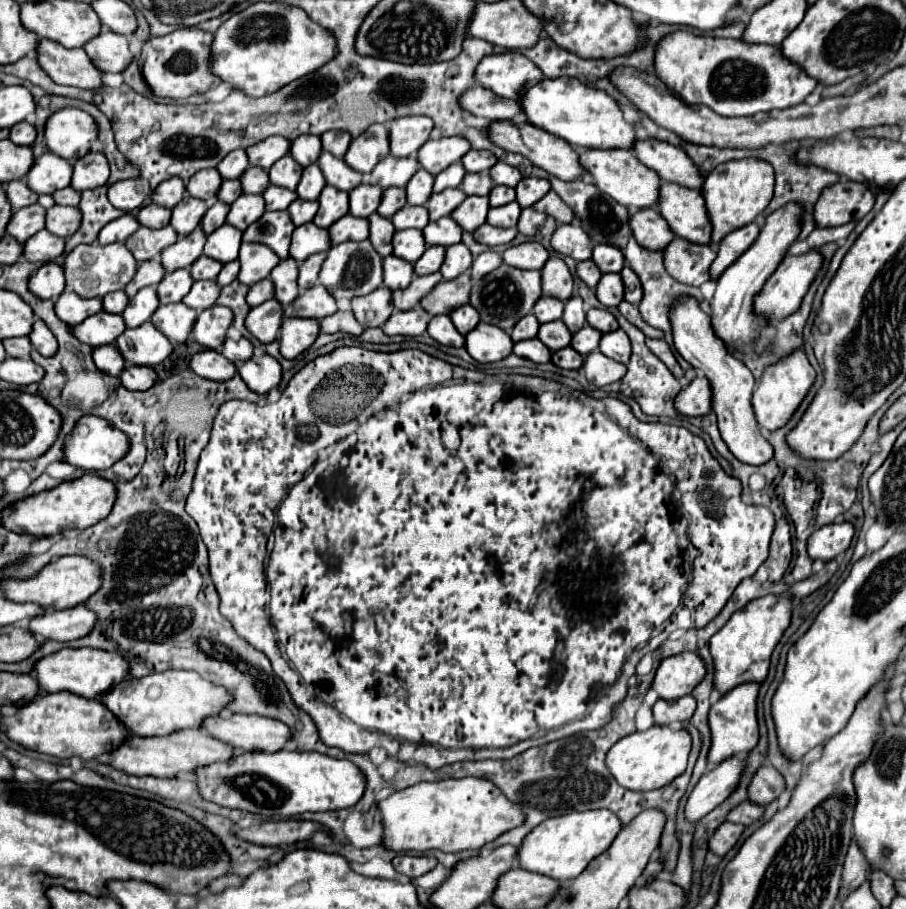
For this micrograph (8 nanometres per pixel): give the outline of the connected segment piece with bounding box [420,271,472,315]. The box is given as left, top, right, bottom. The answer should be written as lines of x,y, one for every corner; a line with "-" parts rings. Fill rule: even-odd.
470,273
458,275
454,281
442,281
438,283
426,299
422,299
422,307
430,315
450,315
454,309
466,305
470,301

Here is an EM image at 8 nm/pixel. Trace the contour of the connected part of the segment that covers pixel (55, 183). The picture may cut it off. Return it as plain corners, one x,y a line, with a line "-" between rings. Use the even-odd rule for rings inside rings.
44,153
42,157
38,157
26,175
26,183
30,185
30,189
40,195
42,193
52,195
54,191
68,187
70,179
72,163
54,153

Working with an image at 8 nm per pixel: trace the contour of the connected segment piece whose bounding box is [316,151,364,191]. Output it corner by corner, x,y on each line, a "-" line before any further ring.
322,151
320,159
316,163
322,169
322,173
326,177
326,183
340,189
340,191
352,191
364,179
362,173
350,169
344,159
338,159
338,157
334,157
334,155
326,153
326,151

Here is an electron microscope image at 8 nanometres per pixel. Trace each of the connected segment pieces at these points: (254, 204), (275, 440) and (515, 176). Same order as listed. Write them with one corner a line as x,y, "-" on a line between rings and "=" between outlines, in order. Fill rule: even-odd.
240,195
228,213
228,223
234,225
240,231
246,231
248,223
254,223
262,217
262,213
266,211
266,203
262,199
262,195
=
338,347
338,349
336,349
336,351
332,351
332,353
330,353
330,355
324,355
324,357
318,357
318,359
314,359
314,361
310,361
310,363
308,363
308,365
306,365
306,367
302,367
302,369
300,369
300,371
298,371
298,373
296,373
296,375
294,375
294,377
292,377
292,379
290,379
290,383
288,383
288,387
286,387
286,389
284,389
284,391
282,391
282,395
280,395
280,399
278,399
278,401
276,401
276,403
266,403
266,405
256,405
256,403
250,403
250,401
240,401
240,399
234,399
234,401
226,401
226,403
224,403
224,405
222,405
222,407
220,407
220,409
218,409
218,415
216,415
216,419
214,419
214,427
212,427
212,435
210,435
210,441
208,441
208,445
206,445
206,447
204,447
204,451
202,451
202,455
200,455
200,461
198,461
198,469
196,469
196,477
194,477
194,485
192,485
192,493
190,493
190,497
188,497
188,501
186,501
186,513
188,513
188,515
190,515
190,517
192,517
192,519
194,519
194,521
196,521
196,523
198,523
198,527
200,527
200,537
202,537
202,541
204,541
204,545
206,545
206,547
208,547
208,555
210,555
210,575
212,575
212,581
214,581
214,587
216,587
216,591
218,591
218,595
220,595
220,613
222,613
222,615
224,615
224,617
226,617
226,619
228,619
228,621
230,621
230,623
232,623
232,625
234,625
234,629
236,629
236,633
238,633
238,635
240,635
240,637
244,637
244,639
246,639
246,641
248,641
248,643
250,643
250,645
252,645
252,647
256,647
256,649
258,649
258,651
262,651
262,653
264,653
264,655
266,655
266,657
268,657
268,659
270,659
270,663
272,663
272,669
274,669
274,673
276,673
276,675
278,675
278,677
280,677
280,679
282,679
282,681
284,681
284,683
286,683
286,685
288,685
288,691
290,691
290,695
292,695
292,699
294,699
294,703
296,703
296,705
298,705
298,707
300,707
300,709
304,709
304,711
306,711
306,713
308,713
308,715
310,715
310,717
312,717
312,719
314,719
314,723
316,723
316,725
318,725
318,731
320,731
320,739
322,739
322,741
324,741
324,743
326,743
326,745
330,745
330,747
340,747
340,749
344,749
344,751
348,751
348,753
368,753
368,751
370,751
370,749
372,749
372,747
384,747
384,749
386,749
386,751
388,751
388,755
390,755
390,757
396,757
396,759
400,759
400,761
410,761
410,759
414,759
414,761
416,761
416,763
424,763
424,765
428,765
428,767
430,767
430,769
440,769
440,767
442,767
442,765
444,765
444,763
446,763
446,765
450,765
450,763
456,763
456,761
480,761
480,759
512,759
512,757
514,757
514,755
518,755
518,753
522,753
522,751
526,751
526,749
528,749
528,747
536,747
536,745
544,745
544,743
550,743
550,741
558,741
558,739
562,739
562,737
568,737
568,735
574,735
574,733
578,733
578,731
588,731
588,729
600,729
600,727
604,727
604,725
606,725
606,723
608,723
608,719
610,719
610,717
612,717
612,715
614,715
614,709
616,709
616,705
618,705
618,703
622,703
622,701
624,701
624,697
626,697
626,689
628,689
628,677
632,677
632,675
634,675
634,667
636,667
636,663
638,663
638,661
640,661
640,659
642,659
642,657
644,657
644,655
646,655
646,653
650,653
650,651
654,651
654,649
658,649
658,647
660,647
660,645
662,645
662,641
664,641
664,639
666,639
666,637
668,637
668,635
670,635
670,633
672,633
672,631
674,631
674,629
692,629
692,627
696,627
696,629
698,629
698,627
704,627
704,625
708,625
708,623
710,623
710,621
712,621
712,619
714,619
714,617
716,617
716,615
718,615
718,613
720,613
720,611
722,611
722,607
724,607
724,605
726,605
726,601
728,601
728,599
730,599
730,597
732,597
732,593
734,593
734,589
736,589
736,587
738,587
738,583
740,583
740,581
742,581
742,579
746,579
746,577
752,577
752,575
754,575
754,573
756,573
756,571
758,571
758,567
760,567
760,565
762,565
762,563
764,563
764,561
766,561
766,559
768,559
768,547
770,547
770,537
772,537
772,531
774,531
774,523
776,523
776,519
774,519
774,515
772,515
772,511
770,511
770,509
768,509
768,507
762,507
762,505
746,505
746,503
744,503
744,501
742,501
742,483
740,483
740,481
738,481
738,479
736,479
736,477
730,477
730,475
726,475
726,473
724,473
724,469
722,469
722,467
720,467
720,463
718,463
718,461
716,461
716,459
714,459
714,457
712,457
712,455
710,455
710,451
708,451
708,447
706,447
706,443
704,443
704,439
702,439
702,437
698,437
698,435
692,435
692,433
690,433
690,431
688,431
688,429
684,429
684,427
676,427
676,425
664,425
664,423
642,423
642,421
638,421
638,419
636,419
636,417
634,417
634,415
632,415
632,411
630,411
630,407
628,407
628,405
626,405
626,403
622,403
622,401
620,401
620,399
604,399
604,405
606,405
606,413
600,413
600,411
596,411
596,409
594,409
594,407
588,407
588,405
584,405
584,403
582,403
582,401
580,401
580,399
578,399
578,397
574,397
574,395
572,395
572,393
570,393
570,391
568,391
568,387
564,387
564,385
560,385
560,383
554,383
554,381
546,381
546,379
538,379
538,377
532,377
532,376
524,376
524,375
486,375
486,374
484,374
484,373
483,373
483,372
481,372
481,371
478,371
478,370
477,370
477,371
475,371
475,370
466,370
466,369
460,369
460,367
452,367
452,365
450,365
450,363
446,363
446,361
442,361
442,359
436,359
436,357
432,357
432,355
428,355
428,353
424,353
424,351
420,351
420,349
402,349
402,351
394,351
394,353
378,353
378,351
366,351
366,349
364,349
364,347
-
610,459
614,459
614,473
616,473
616,475
614,475
614,487
610,487
-
674,491
680,491
680,493
682,493
682,497
680,497
680,501
678,501
678,499
676,499
676,497
674,497
-
274,521
276,521
276,523
278,523
278,525
276,525
276,529
274,529
274,549
272,549
272,551
270,551
270,557
268,557
268,565
266,565
266,573
264,573
264,559
266,559
266,539
268,539
268,535
270,535
270,531
272,531
272,525
274,525
-
686,531
688,531
688,535
690,535
690,541
692,541
692,545
694,545
694,547
696,547
696,549
698,549
698,555
696,555
696,559
694,559
694,571
692,571
692,581
690,581
690,583
688,583
688,569
686,569
686,567
684,567
684,551
686,551
686,547
688,547
688,545
690,545
690,541
688,541
688,535
686,535
-
268,585
270,585
270,619
272,619
272,625
274,625
274,629
276,629
276,639
278,639
278,641
280,641
280,645
282,645
282,647
284,647
284,653
286,653
286,657
288,657
288,661
286,661
286,659
284,659
284,657
282,657
282,653
280,653
280,649
278,649
278,645
276,645
276,639
274,639
274,629
272,629
272,625
270,625
270,621
268,621
268,615
266,615
266,603
268,603
-
666,613
668,613
668,615
670,615
670,619
658,619
658,617
660,617
660,615
662,615
662,617
664,617
664,615
666,615
-
478,749
512,749
512,753
478,753
=
498,161
498,163
490,169
490,177
492,177
494,185
516,187
516,185
518,185
518,181
522,179
522,173
520,173
516,167
512,167
512,165
508,165
508,163

